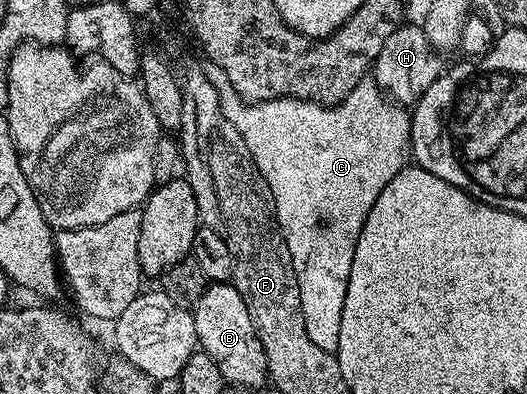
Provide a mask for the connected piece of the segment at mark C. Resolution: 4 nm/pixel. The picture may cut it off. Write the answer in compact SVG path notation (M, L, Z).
M204 63L203 69L211 88L219 92L221 107L231 124L243 136L251 156L269 185L273 206L277 210L277 226L291 252L307 336L323 352L336 354L339 348L339 320L343 320L343 300L347 296L347 280L351 276L351 260L359 232L371 212L371 204L395 180L395 176L411 158L411 114L406 107L386 98L372 77L365 77L351 91L346 101L336 106L320 106L303 98L276 98L270 102L246 102L231 88L227 72L219 64Z

